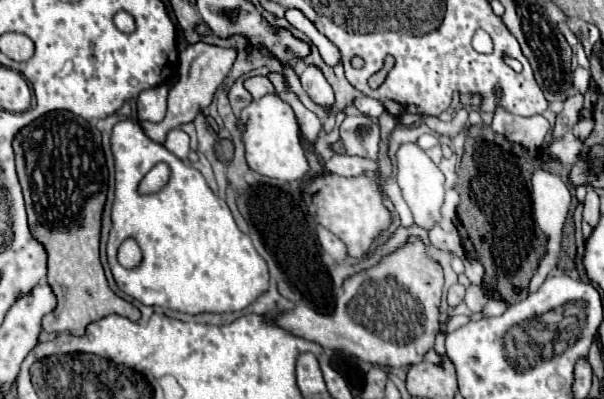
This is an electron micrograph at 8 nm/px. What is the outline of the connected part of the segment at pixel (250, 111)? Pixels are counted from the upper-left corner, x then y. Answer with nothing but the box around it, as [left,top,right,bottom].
[239,94,309,182]

